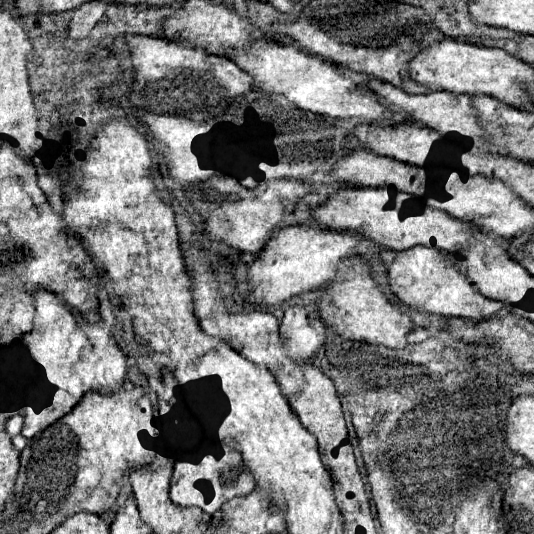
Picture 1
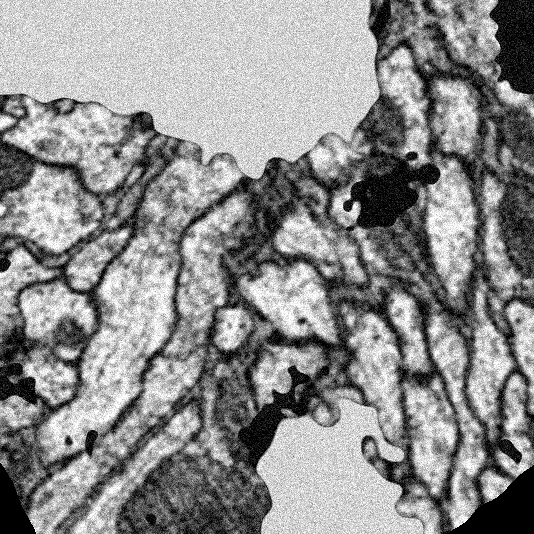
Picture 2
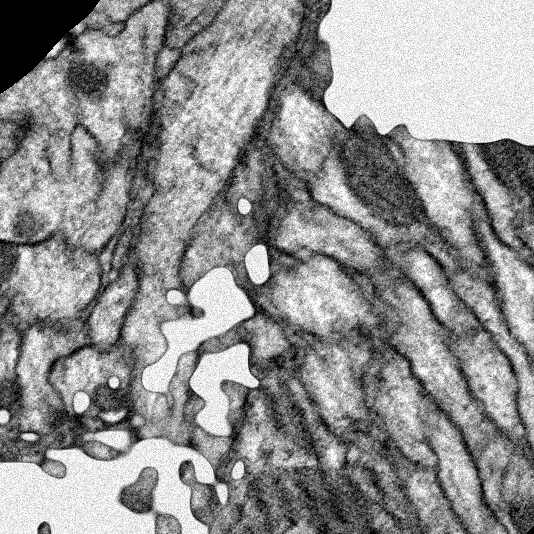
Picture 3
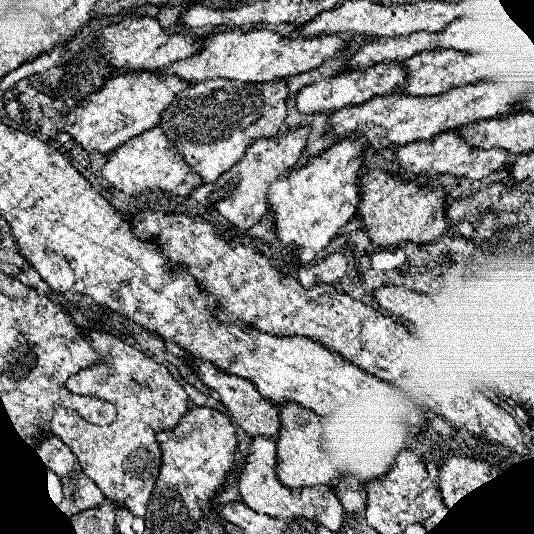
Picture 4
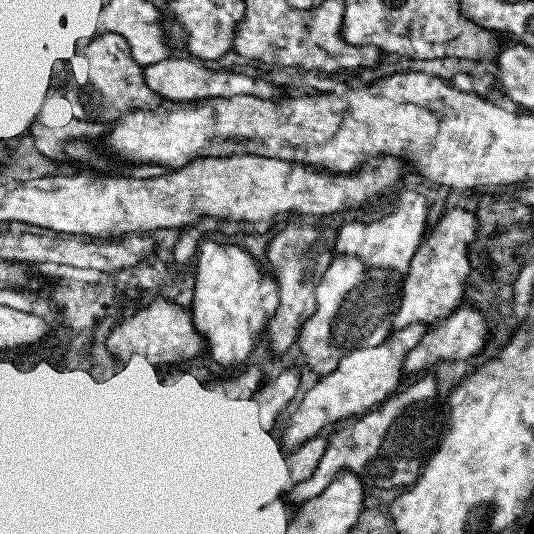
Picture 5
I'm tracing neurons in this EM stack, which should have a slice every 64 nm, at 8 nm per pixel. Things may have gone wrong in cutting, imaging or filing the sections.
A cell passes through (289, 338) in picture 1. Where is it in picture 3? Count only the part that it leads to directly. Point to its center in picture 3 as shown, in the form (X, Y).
(267, 339)

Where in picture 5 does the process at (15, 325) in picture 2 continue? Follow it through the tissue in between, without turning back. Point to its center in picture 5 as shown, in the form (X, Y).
(136, 20)

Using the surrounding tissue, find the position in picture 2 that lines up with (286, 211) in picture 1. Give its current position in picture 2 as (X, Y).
(325, 257)

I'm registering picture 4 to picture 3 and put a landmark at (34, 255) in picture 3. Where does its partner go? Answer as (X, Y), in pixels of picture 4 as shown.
(175, 467)

